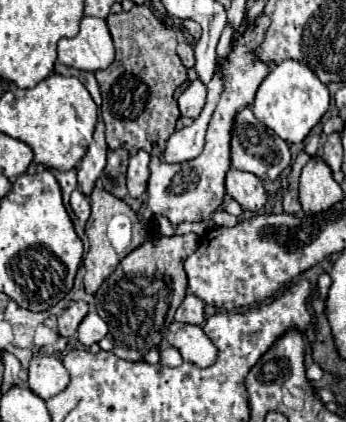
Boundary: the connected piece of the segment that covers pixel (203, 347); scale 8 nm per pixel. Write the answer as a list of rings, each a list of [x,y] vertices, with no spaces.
[[[174,322],[168,328],[166,340],[170,346],[174,346],[186,362],[192,362],[200,368],[208,368],[214,364],[218,350],[212,344],[212,340],[204,334],[202,326],[192,326],[192,324],[180,324]]]

